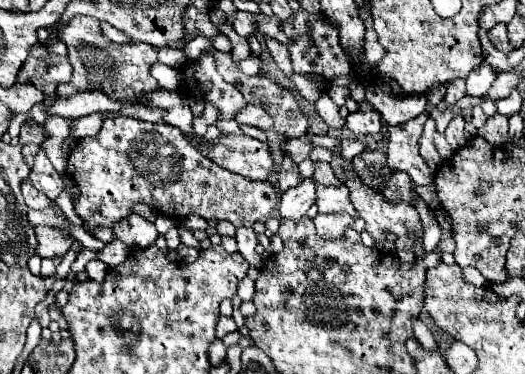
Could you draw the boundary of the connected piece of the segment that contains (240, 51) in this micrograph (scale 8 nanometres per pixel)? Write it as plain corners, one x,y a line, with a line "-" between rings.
228,21
226,25
222,25
222,27
218,27
218,29
220,29
220,33
224,33
224,35
230,39
234,61
242,61
242,59
246,59
246,57
252,53
248,39
246,39
246,37
240,37
240,35
234,31
234,27
232,27
230,21

